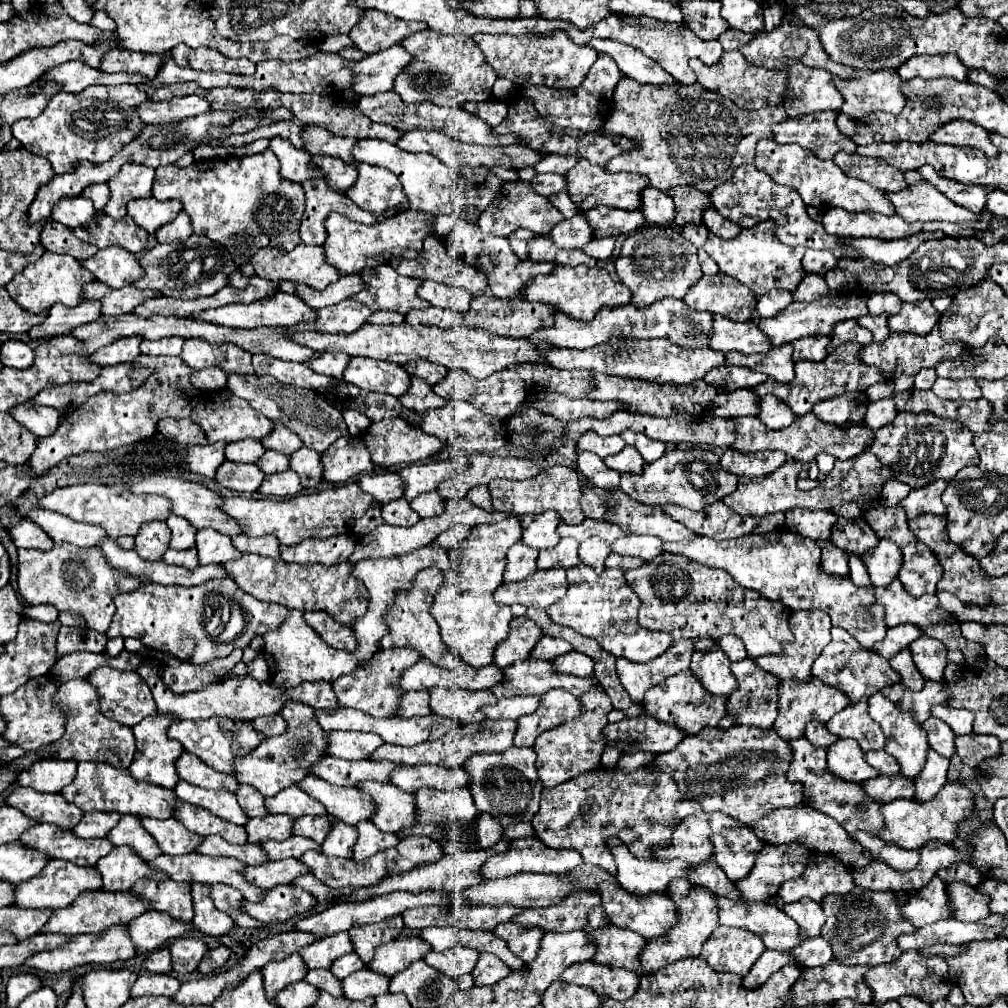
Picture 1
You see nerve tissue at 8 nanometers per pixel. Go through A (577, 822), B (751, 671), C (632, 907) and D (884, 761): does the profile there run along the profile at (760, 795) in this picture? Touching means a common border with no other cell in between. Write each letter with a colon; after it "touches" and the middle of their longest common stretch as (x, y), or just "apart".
A: touches (679, 788)
B: touches (752, 726)
C: apart
D: apart

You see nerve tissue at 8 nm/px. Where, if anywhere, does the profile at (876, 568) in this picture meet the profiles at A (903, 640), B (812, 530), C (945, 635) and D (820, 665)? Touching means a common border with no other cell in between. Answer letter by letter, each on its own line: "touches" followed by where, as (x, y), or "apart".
A: apart
B: apart
C: touches (886, 585)
D: apart

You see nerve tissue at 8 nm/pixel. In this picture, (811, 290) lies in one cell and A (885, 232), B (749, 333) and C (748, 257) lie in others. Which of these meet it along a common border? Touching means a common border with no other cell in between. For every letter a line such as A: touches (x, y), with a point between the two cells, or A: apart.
A: apart
B: apart
C: touches (799, 283)

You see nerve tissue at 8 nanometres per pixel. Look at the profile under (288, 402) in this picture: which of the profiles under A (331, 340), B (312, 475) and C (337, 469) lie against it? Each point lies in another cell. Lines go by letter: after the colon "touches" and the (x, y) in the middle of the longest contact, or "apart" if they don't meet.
A: apart
B: touches (312, 448)
C: touches (335, 441)

